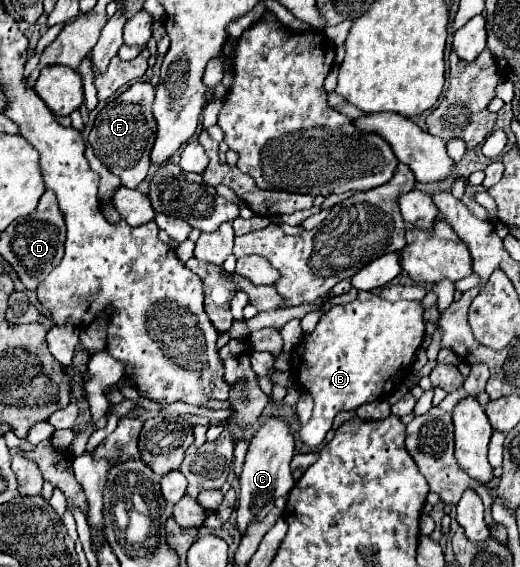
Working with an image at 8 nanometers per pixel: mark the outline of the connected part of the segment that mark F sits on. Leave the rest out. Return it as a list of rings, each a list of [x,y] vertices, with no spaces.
[[[136,82],[112,102],[108,102],[96,116],[90,146],[94,148],[96,158],[116,174],[124,186],[136,188],[148,172],[148,150],[152,150],[152,142],[156,138],[156,122],[152,122],[152,102],[154,102],[154,86],[148,82]]]

